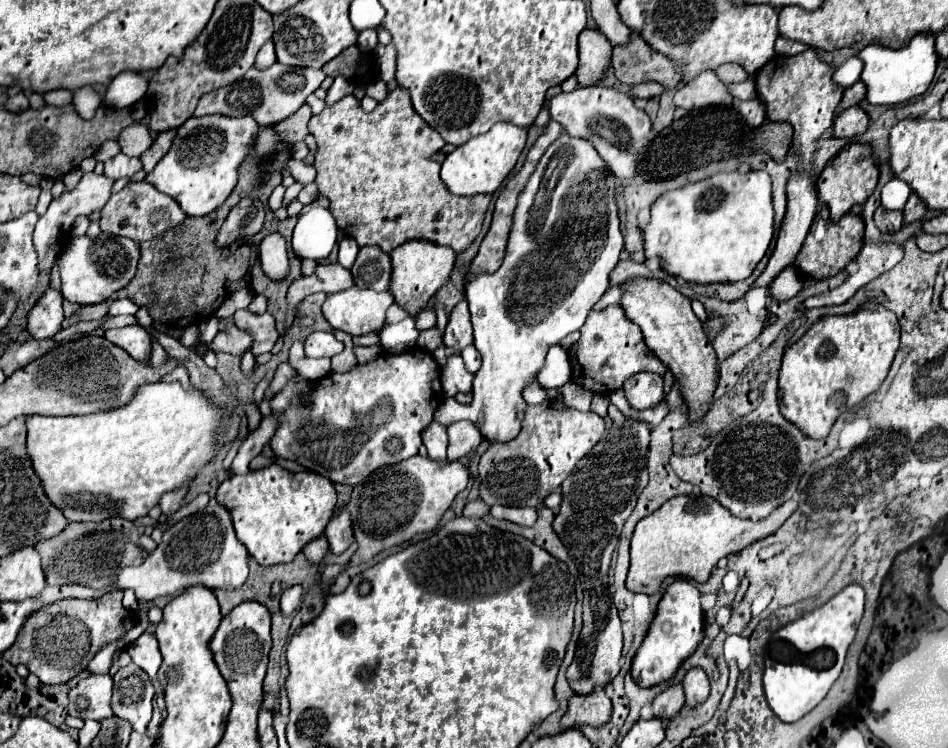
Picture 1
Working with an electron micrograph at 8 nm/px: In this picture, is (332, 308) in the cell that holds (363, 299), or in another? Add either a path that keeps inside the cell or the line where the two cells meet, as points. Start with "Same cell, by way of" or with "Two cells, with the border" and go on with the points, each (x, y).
Same cell, by way of (347, 303)

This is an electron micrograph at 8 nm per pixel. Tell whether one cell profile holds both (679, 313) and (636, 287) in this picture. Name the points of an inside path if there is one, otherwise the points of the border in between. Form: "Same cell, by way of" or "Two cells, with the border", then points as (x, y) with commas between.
Same cell, by way of (654, 306)

